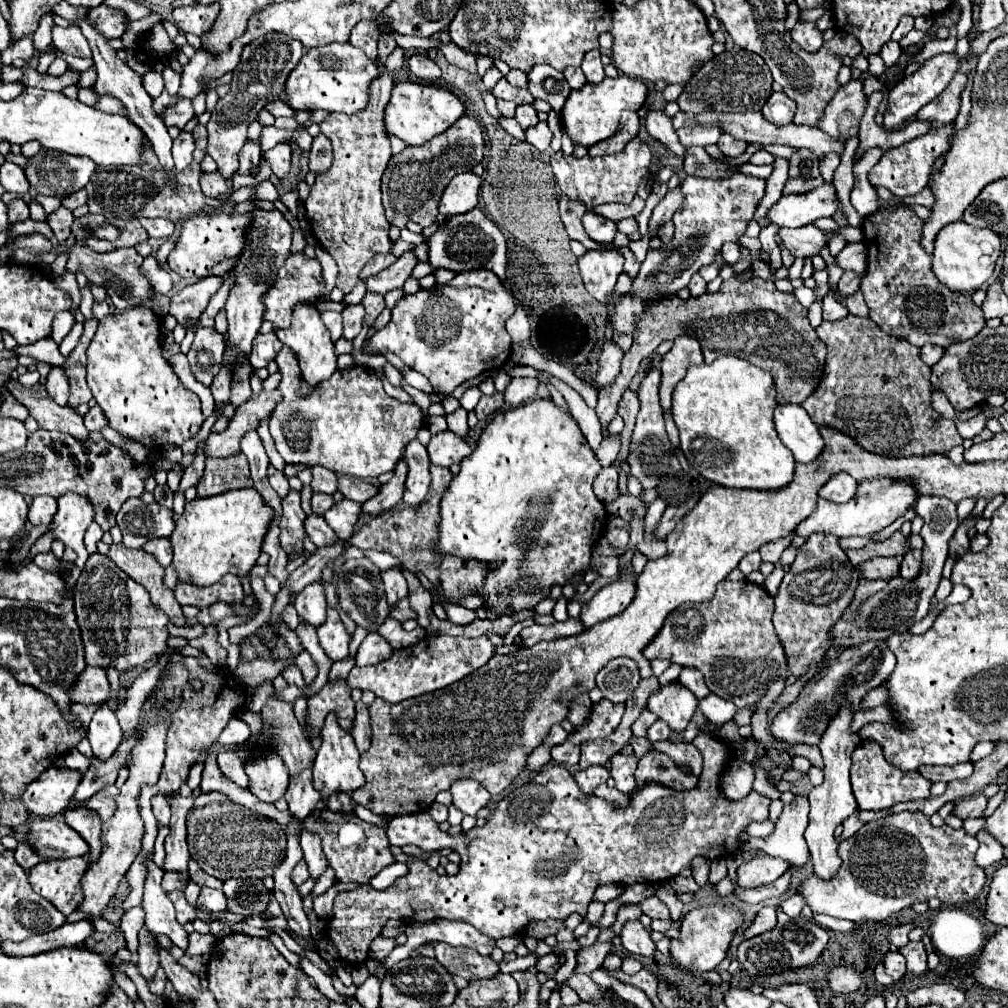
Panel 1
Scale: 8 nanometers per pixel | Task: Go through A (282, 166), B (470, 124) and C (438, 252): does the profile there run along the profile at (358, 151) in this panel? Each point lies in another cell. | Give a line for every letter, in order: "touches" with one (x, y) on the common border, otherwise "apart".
A: apart
B: touches (381, 193)
C: apart

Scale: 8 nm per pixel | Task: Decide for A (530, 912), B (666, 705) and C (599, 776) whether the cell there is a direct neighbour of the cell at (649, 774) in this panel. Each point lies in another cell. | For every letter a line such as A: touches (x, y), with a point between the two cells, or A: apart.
A: touches (668, 785)
B: apart
C: apart

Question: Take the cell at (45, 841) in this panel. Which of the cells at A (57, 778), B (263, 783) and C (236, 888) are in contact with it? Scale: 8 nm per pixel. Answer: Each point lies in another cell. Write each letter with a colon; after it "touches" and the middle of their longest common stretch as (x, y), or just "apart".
A: touches (46, 818)
B: apart
C: apart

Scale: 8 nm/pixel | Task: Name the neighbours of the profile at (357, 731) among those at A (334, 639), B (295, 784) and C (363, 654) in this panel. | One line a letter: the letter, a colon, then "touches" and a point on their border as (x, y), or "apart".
A: apart
B: apart
C: apart

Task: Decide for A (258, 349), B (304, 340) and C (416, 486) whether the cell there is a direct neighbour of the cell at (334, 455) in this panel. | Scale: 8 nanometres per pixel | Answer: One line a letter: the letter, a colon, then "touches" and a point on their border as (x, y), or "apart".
A: touches (278, 352)
B: touches (297, 359)
C: touches (405, 447)

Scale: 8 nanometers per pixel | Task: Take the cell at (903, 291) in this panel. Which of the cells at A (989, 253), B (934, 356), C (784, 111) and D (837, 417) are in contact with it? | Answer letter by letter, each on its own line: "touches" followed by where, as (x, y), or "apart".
A: touches (943, 283)
B: touches (933, 344)
C: apart
D: touches (893, 334)

